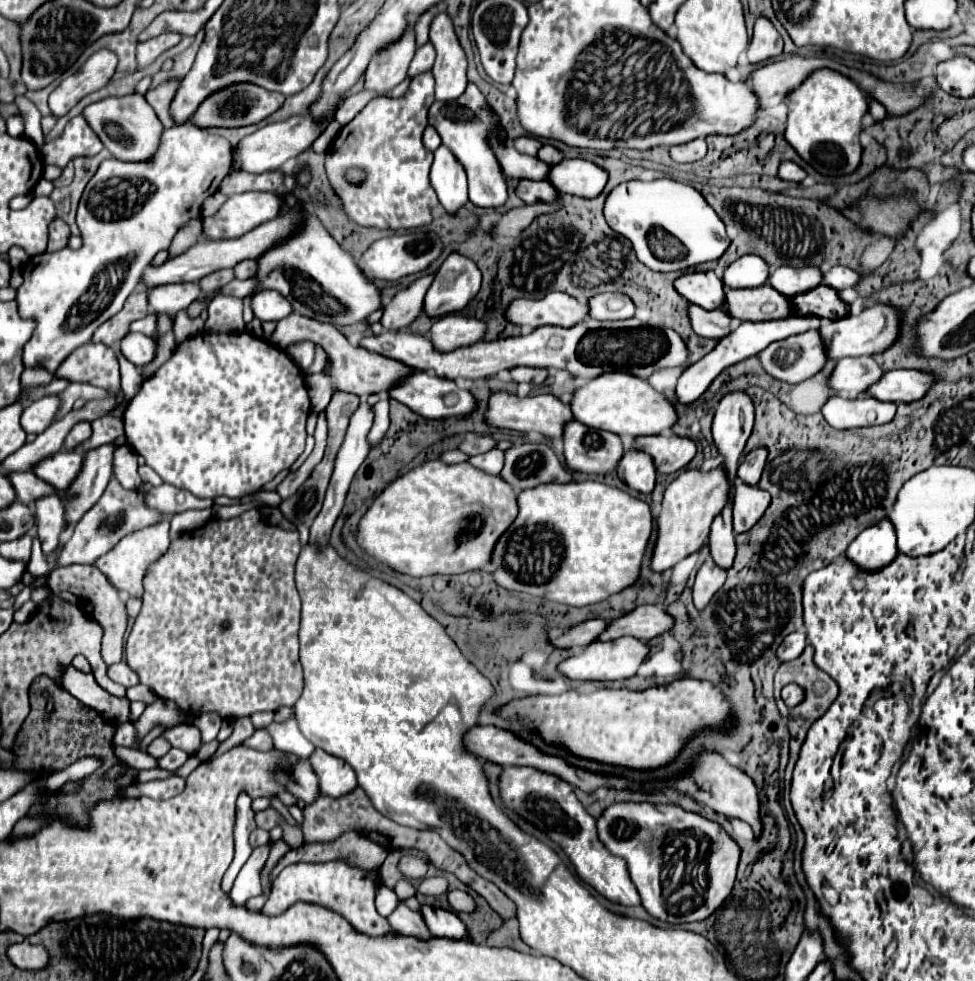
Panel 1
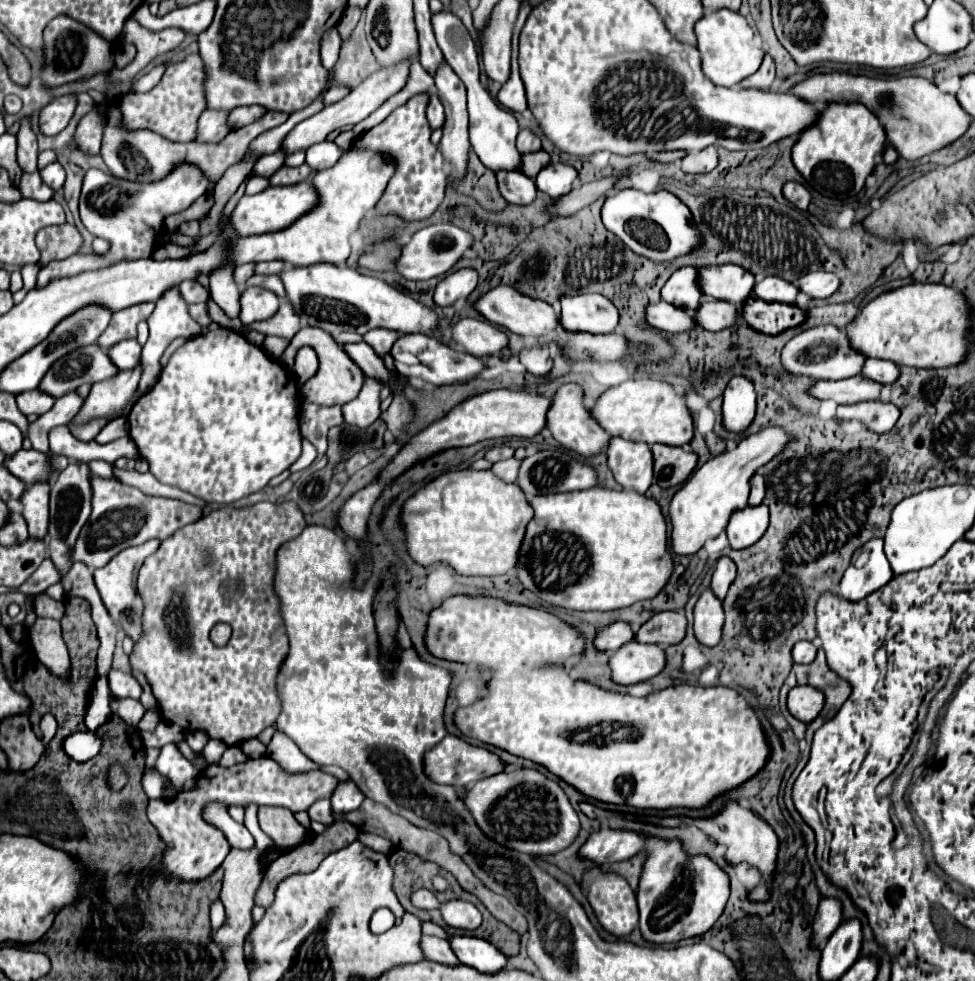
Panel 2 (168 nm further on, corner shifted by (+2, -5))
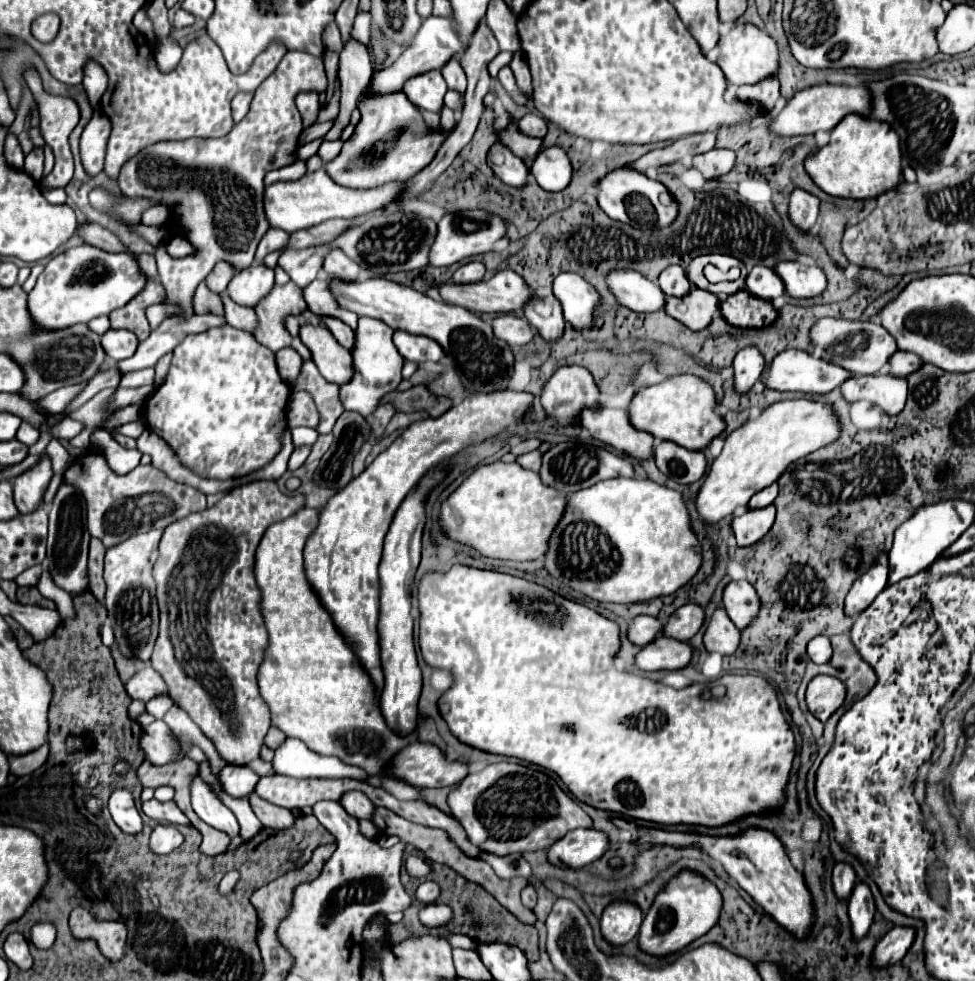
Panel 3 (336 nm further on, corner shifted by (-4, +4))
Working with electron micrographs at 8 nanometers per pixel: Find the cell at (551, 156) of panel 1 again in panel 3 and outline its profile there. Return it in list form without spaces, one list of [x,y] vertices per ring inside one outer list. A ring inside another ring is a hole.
[[[510,123],[508,131],[502,131],[500,143],[504,143],[514,155],[518,155],[518,157],[520,157],[522,161],[526,161],[526,163],[530,163],[530,161],[538,155],[540,147],[542,147],[542,141],[540,141],[540,139],[522,135],[522,133],[518,131],[518,125],[516,125],[516,123]]]

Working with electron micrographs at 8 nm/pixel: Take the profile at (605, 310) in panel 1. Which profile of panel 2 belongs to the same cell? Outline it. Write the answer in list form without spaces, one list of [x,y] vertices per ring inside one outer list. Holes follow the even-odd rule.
[[[602,294],[562,296],[560,324],[570,332],[610,334],[618,326],[618,308]]]

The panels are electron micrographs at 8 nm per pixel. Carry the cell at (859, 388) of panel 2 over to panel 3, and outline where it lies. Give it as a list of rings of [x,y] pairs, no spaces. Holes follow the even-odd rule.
[[[790,349],[790,351],[778,353],[772,359],[768,371],[762,375],[762,383],[774,391],[802,391],[802,393],[822,395],[822,393],[828,393],[828,391],[840,387],[848,377],[850,377],[850,373],[846,369],[834,365],[834,363],[826,363],[824,359],[814,357],[806,351]]]

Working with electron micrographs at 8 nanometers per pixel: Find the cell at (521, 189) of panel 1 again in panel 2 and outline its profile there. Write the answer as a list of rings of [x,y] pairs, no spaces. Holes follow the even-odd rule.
[[[496,172],[496,176],[498,176],[498,188],[510,204],[526,206],[536,200],[538,188],[532,178],[524,176],[522,172]]]

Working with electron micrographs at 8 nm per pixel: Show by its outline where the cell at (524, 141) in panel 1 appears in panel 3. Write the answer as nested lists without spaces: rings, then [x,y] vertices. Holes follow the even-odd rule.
[[[528,113],[524,115],[520,121],[518,121],[518,127],[524,135],[530,135],[530,137],[538,137],[542,139],[546,135],[546,121],[536,115],[536,113]]]

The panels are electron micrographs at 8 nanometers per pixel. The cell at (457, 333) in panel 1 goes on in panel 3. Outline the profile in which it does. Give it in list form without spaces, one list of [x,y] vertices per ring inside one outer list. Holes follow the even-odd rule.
[[[506,313],[506,315],[496,317],[492,327],[494,327],[494,335],[498,339],[508,341],[510,345],[526,345],[536,335],[534,327],[530,327],[530,323],[524,317],[518,317],[514,313]]]

